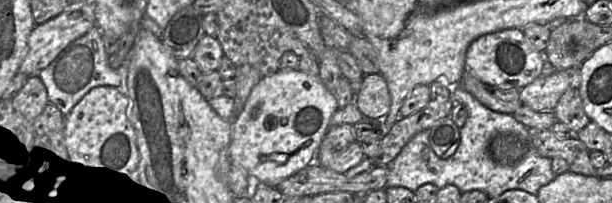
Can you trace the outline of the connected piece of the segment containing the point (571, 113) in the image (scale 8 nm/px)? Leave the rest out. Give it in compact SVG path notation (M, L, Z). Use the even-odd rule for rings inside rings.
M568 88L563 93L553 112L556 119L574 133L583 129L591 121L583 109L582 100L576 88Z

